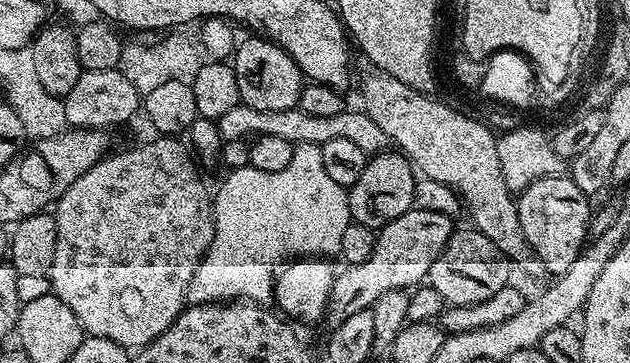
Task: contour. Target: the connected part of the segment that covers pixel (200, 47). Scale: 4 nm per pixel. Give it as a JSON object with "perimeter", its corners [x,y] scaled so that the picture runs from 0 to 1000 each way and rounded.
{"perimeter":[[[346,47],[329,50],[317,74],[317,94],[313,102],[298,91],[302,85],[279,85],[271,94],[271,102],[275,99],[273,107],[263,107],[244,124],[202,116],[186,179],[189,201],[197,207],[206,229],[213,231],[214,245],[225,262],[244,251],[246,242],[259,229],[283,226],[305,234],[316,196],[321,196],[332,174],[363,165],[370,154],[375,127],[375,105],[371,107],[371,91],[365,80],[368,77],[367,66],[360,55]]]}

